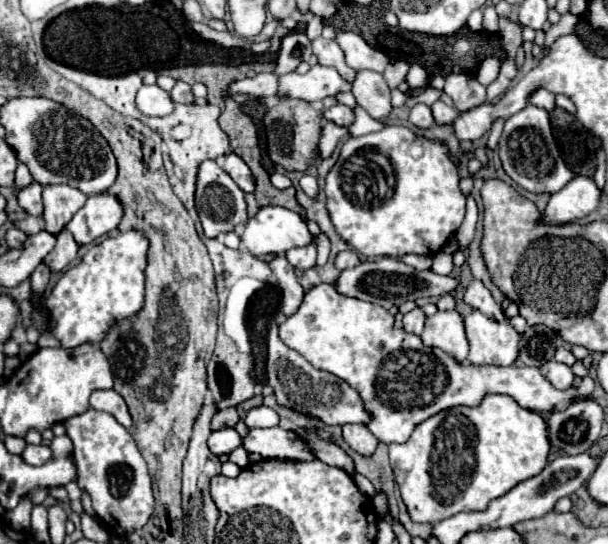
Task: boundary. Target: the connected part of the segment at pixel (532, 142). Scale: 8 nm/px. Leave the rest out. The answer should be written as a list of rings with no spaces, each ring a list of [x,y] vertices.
[[[527,105],[523,111],[511,115],[505,121],[503,135],[499,141],[499,153],[501,153],[501,163],[503,163],[505,173],[519,187],[531,193],[557,193],[573,179],[573,173],[561,159],[559,149],[553,141],[549,113],[535,105]]]

